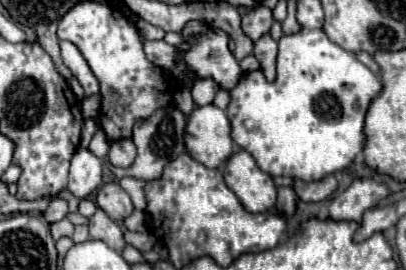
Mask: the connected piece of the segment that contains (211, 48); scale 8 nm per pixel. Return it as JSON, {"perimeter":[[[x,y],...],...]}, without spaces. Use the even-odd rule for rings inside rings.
{"perimeter":[[[211,27],[209,35],[205,35],[201,43],[189,43],[191,49],[187,53],[181,53],[181,57],[185,59],[185,63],[189,63],[191,71],[199,71],[199,79],[209,77],[209,69],[213,69],[213,79],[229,91],[227,85],[233,87],[241,79],[241,69],[227,47],[227,41],[229,37],[225,31]]]}

